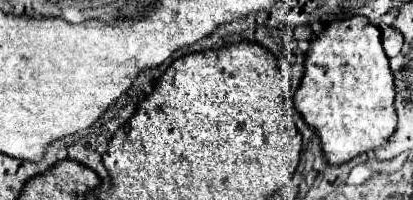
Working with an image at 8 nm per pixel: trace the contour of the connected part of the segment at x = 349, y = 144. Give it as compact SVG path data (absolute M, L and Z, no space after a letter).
M351 16L323 24L323 30L309 40L309 50L303 62L303 80L295 94L295 108L303 114L307 124L321 136L321 146L329 164L343 164L361 152L373 152L393 134L397 114L393 108L393 74L389 58L381 46L381 30L367 20L367 16Z

